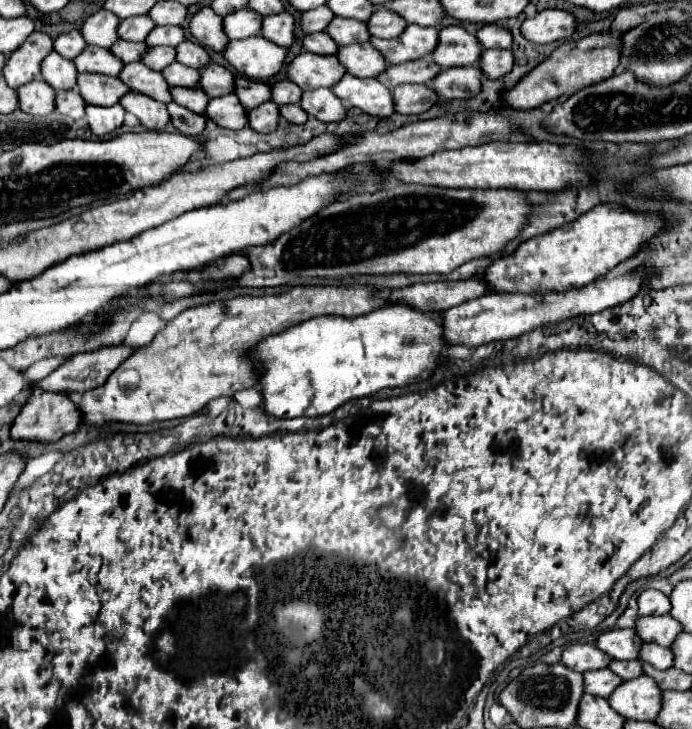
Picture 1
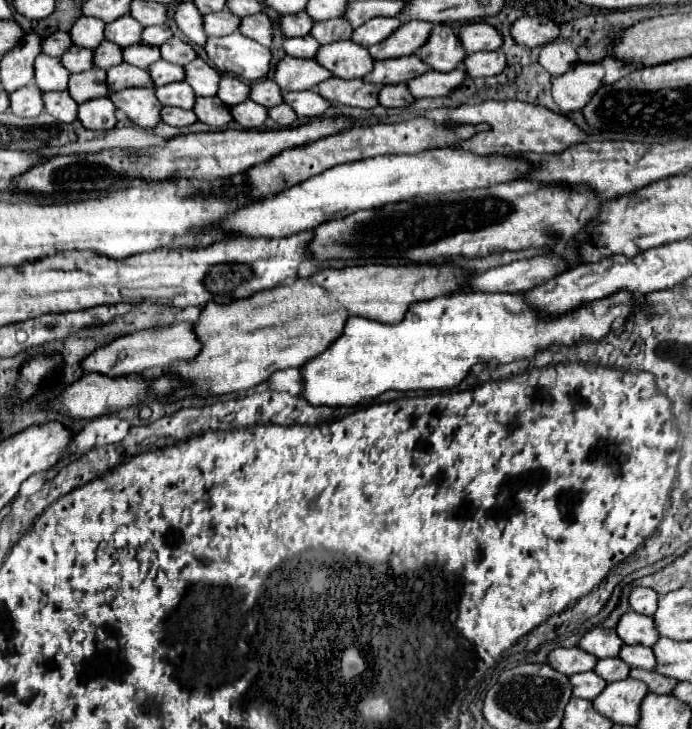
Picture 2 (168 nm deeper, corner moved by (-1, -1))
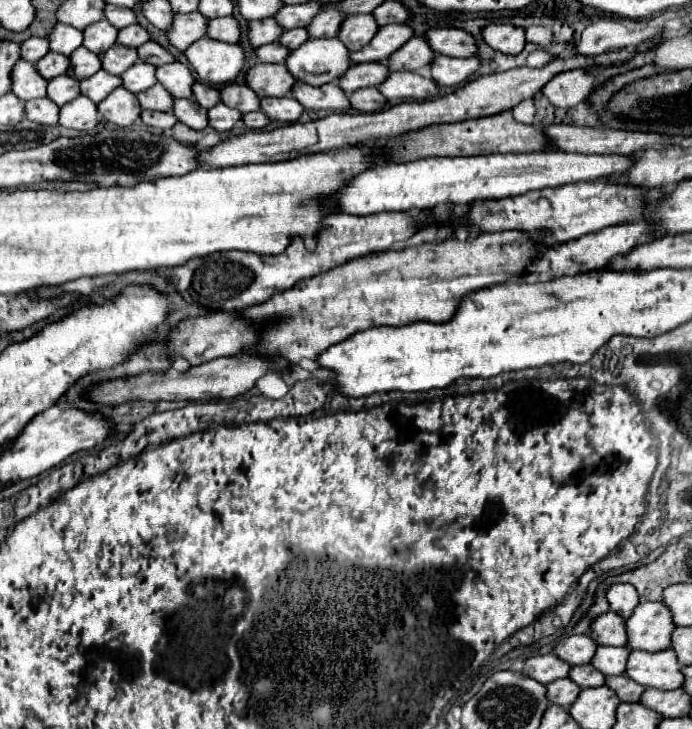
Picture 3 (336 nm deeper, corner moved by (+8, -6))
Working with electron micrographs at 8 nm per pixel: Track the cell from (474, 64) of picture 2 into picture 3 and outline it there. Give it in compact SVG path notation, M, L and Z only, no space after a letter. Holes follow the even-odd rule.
M438 55L430 69L432 77L438 85L460 85L468 81L472 75L478 73L482 61L478 57L468 57L468 59L454 59L454 57L444 57Z

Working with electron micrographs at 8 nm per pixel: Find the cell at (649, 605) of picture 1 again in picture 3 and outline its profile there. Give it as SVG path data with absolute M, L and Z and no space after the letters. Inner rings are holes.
M622 583L612 585L612 587L608 589L606 597L608 597L610 609L612 609L614 613L622 615L624 619L628 619L628 617L634 613L636 605L640 603L636 589L632 589L632 585L622 585Z

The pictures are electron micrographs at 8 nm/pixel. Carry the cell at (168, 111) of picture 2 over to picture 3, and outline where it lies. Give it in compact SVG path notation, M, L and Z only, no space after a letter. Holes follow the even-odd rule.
M142 111L140 119L146 127L158 129L158 131L168 131L178 123L176 117L172 117L172 113L160 113L160 111Z

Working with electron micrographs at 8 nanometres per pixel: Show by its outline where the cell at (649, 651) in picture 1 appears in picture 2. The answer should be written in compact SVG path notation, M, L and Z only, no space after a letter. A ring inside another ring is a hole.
M623 646L619 652L619 658L629 664L629 668L643 668L643 670L653 670L653 650L647 646Z

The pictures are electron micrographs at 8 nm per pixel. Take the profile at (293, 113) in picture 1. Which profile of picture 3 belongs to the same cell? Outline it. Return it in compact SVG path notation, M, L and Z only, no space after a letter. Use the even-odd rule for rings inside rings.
M262 111L246 113L246 115L242 117L242 121L244 121L244 123L246 123L246 127L250 127L250 129L264 129L264 127L270 123L270 119L268 119Z

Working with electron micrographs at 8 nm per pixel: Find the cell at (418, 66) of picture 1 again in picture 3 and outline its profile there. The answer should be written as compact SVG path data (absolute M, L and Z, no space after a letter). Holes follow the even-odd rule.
M386 63L352 65L348 69L348 73L344 73L344 77L340 77L338 85L346 95L350 95L362 87L380 87L388 75L390 75L390 69Z

